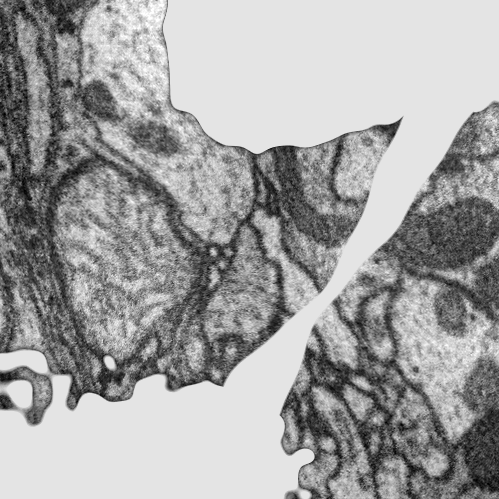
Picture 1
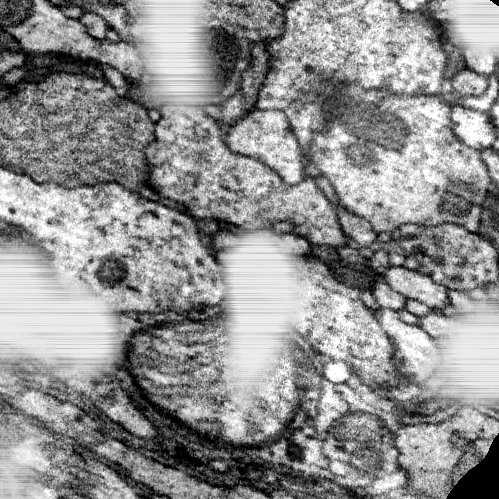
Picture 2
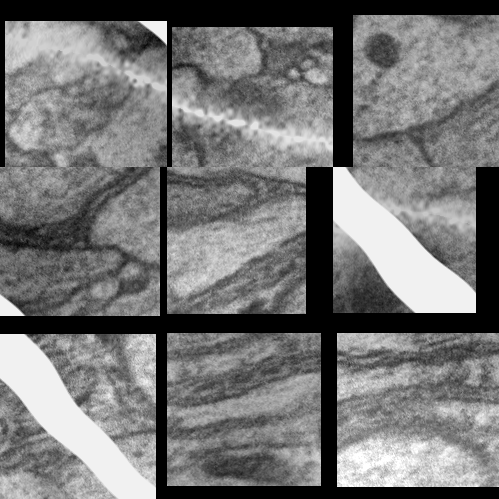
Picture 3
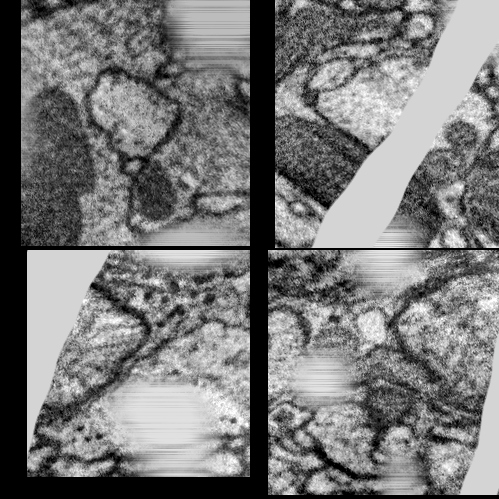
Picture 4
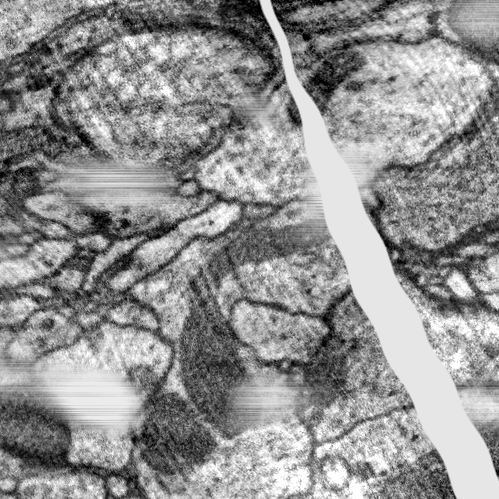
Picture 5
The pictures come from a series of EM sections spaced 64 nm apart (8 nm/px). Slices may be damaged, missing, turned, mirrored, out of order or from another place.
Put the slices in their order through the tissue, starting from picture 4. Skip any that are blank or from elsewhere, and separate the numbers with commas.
4, 5, 1, 3, 2

